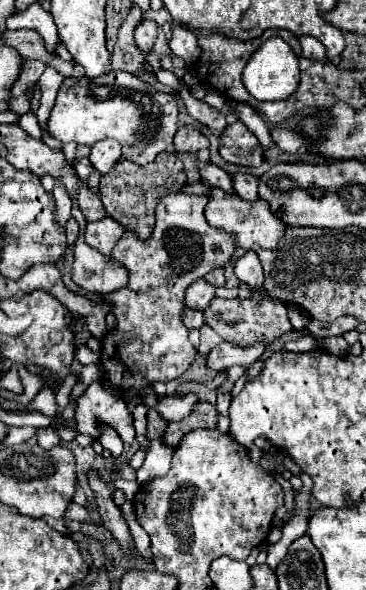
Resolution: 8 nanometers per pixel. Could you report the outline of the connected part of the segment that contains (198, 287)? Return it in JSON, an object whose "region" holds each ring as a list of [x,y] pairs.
{"region":[[[197,279],[185,291],[185,305],[191,309],[203,311],[211,303],[213,297],[215,297],[215,287],[211,283],[207,283],[205,279]]]}

